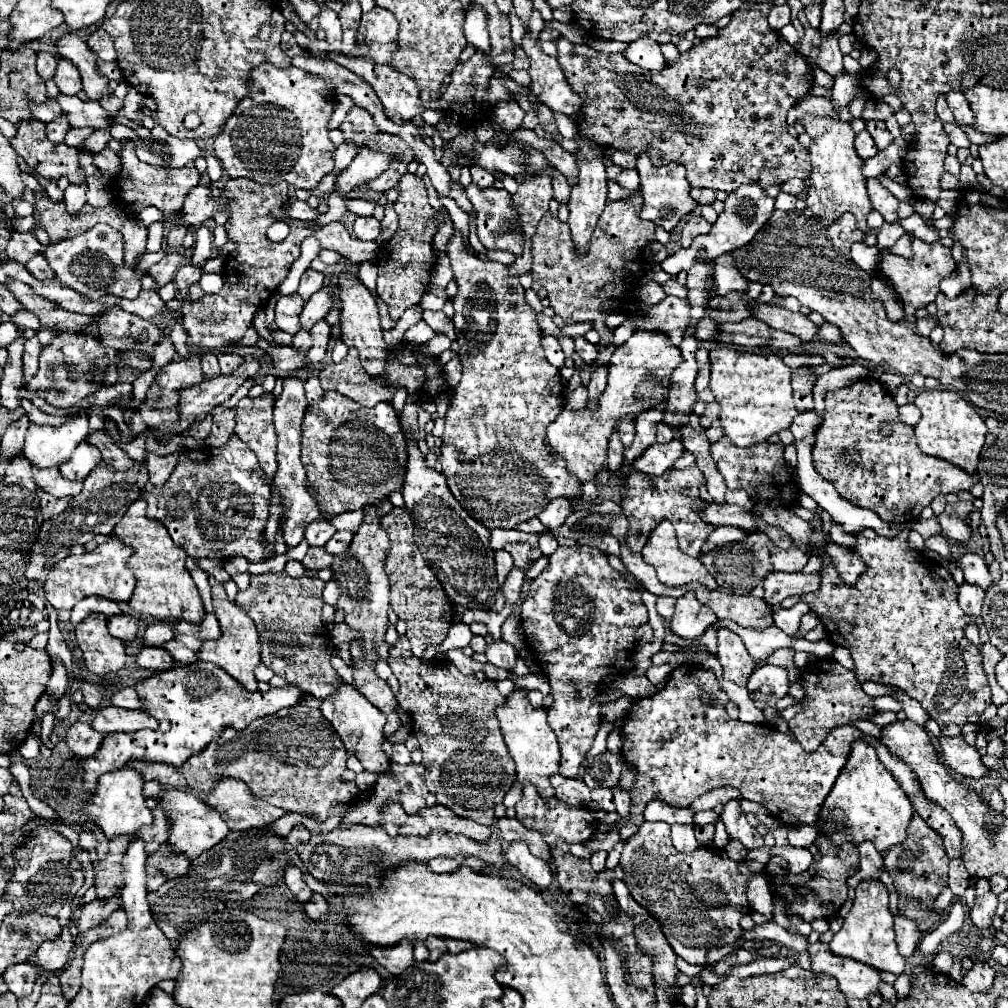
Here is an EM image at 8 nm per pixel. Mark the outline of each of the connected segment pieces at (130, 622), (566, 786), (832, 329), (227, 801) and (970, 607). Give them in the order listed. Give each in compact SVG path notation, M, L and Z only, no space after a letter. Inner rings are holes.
M121 615L121 617L117 617L117 619L109 619L107 627L109 627L109 633L111 633L113 637L121 639L123 643L135 641L137 629L139 629L139 627L137 627L137 619L135 619L135 617L127 617L127 615Z
M561 775L551 777L551 785L555 789L555 797L575 805L575 807L585 807L591 801L591 791L583 781L577 779L565 779Z
M823 325L823 327L819 327L817 341L819 343L841 343L843 335L841 335L841 331L837 331L835 325Z
M223 779L217 783L217 787L205 795L205 803L221 813L229 831L265 827L287 815L287 811L277 809L267 801L259 801L249 787L237 779Z
M961 583L959 585L959 607L967 613L967 615L975 615L981 617L981 603L983 603L985 591L977 585L971 583Z

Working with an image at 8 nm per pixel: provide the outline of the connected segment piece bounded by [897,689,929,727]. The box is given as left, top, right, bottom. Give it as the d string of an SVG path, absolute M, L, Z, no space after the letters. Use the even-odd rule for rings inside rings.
M897 689L897 695L901 695L901 705L903 705L903 711L905 711L907 719L913 721L913 723L917 723L919 727L925 727L927 721L929 721L929 715L923 711L921 703L915 701L915 699L911 699L911 697L907 697L901 689Z

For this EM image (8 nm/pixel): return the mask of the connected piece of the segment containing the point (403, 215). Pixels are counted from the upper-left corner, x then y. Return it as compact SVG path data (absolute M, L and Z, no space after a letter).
M405 173L399 183L399 197L394 204L394 210L398 215L399 227L397 233L387 241L385 247L379 249L375 265L377 265L377 293L387 303L391 319L401 319L403 311L419 305L423 293L429 287L431 269L435 263L433 253L433 235L437 229L431 225L434 209L429 205L427 189L421 177Z

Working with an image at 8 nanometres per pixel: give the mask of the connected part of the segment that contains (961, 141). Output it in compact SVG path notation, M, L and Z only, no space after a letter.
M945 123L945 133L949 135L949 141L955 145L955 147L969 147L969 139L965 135L965 131L961 127L957 127L955 123Z

